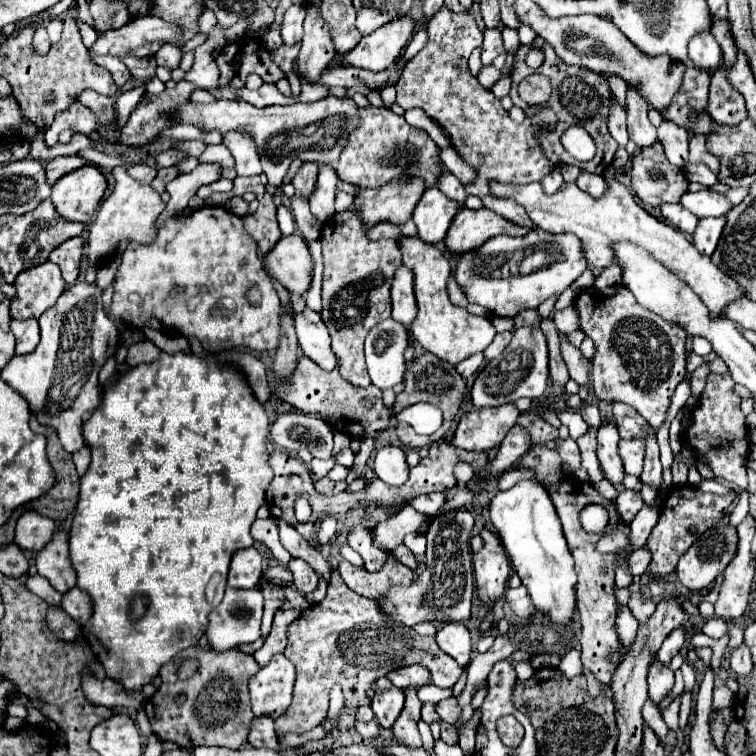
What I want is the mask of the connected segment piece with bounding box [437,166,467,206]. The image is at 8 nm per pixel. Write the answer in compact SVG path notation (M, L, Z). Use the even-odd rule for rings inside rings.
M441 166L441 174L439 174L439 180L437 180L437 188L445 194L445 196L449 196L449 198L453 198L455 202L459 202L461 206L463 206L463 202L465 202L465 188L463 188L463 184L445 168L445 166Z

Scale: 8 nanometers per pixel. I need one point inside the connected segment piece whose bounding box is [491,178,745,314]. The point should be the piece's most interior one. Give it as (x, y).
(615, 216)

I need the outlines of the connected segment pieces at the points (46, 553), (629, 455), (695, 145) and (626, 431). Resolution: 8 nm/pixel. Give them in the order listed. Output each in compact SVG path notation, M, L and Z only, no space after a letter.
M57 530L51 544L41 554L37 554L37 572L45 576L51 582L51 586L61 594L77 586L77 574L71 566L67 542L69 534Z
M621 440L619 452L625 472L633 476L641 476L643 458L645 458L645 440Z
M693 136L693 138L691 138L689 162L691 162L691 164L705 164L705 166L709 166L709 170L711 170L713 174L717 174L717 170L719 170L717 158L713 158L713 154L709 154L709 152L705 150L705 138L703 138L703 136Z
M615 402L613 416L615 416L615 424L619 428L621 438L645 438L647 422L641 418L641 414L637 410L633 410L631 406L625 406L621 402Z

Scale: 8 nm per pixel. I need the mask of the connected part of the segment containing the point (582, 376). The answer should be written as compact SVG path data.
M561 334L561 350L563 350L563 358L567 362L571 380L575 380L579 386L591 390L591 380L589 380L591 364L589 364L589 360L583 358L583 354L579 352L579 348L575 348L573 344L567 342L565 334Z

